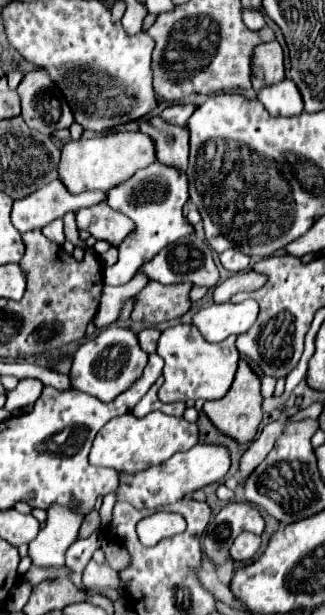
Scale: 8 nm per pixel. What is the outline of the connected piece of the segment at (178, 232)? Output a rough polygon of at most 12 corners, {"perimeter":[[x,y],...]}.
{"perimeter":[[154,162],[106,194],[136,232],[104,268],[126,284],[156,250],[192,228],[186,174]]}

